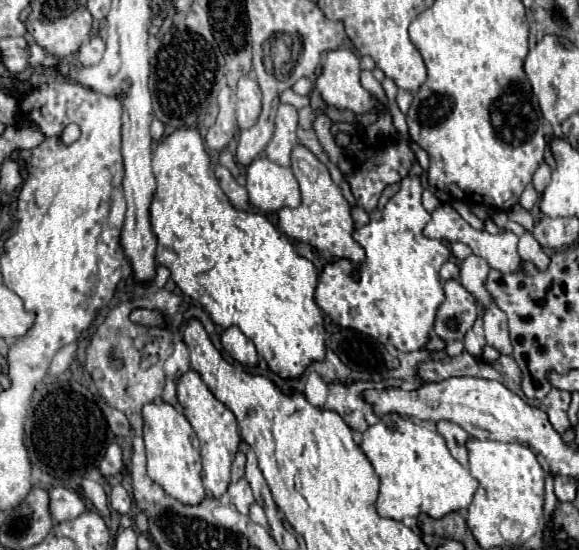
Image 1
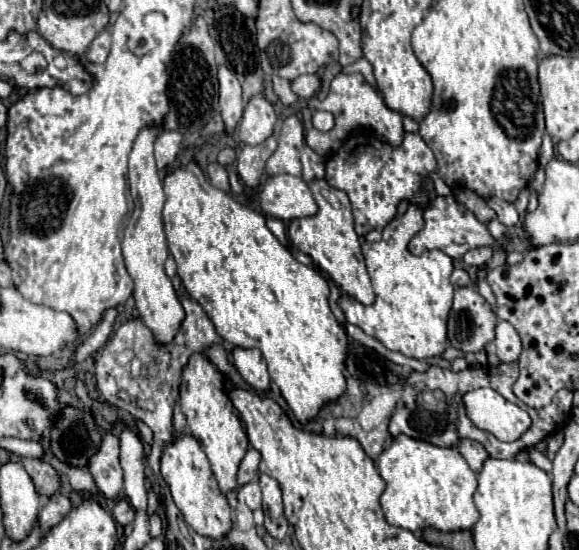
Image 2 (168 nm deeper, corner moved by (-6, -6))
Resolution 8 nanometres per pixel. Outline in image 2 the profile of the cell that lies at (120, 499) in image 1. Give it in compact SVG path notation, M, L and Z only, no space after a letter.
M120 499L120 501L116 503L116 507L114 507L112 513L114 513L114 517L116 517L116 521L118 521L120 525L128 525L128 523L132 523L134 517L136 517L134 507L132 507L130 501L126 501L126 499Z

